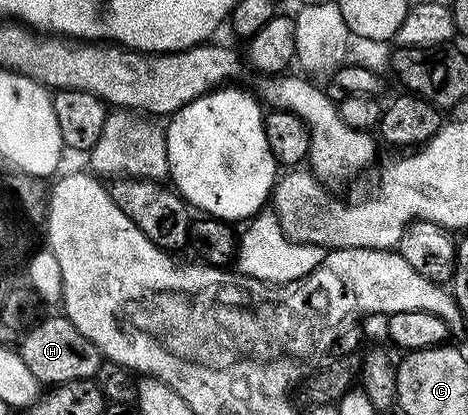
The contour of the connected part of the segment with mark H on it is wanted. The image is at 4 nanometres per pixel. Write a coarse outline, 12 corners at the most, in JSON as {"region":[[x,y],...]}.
{"region":[[44,318],[19,342],[37,381],[96,379],[99,348],[69,318]]}

